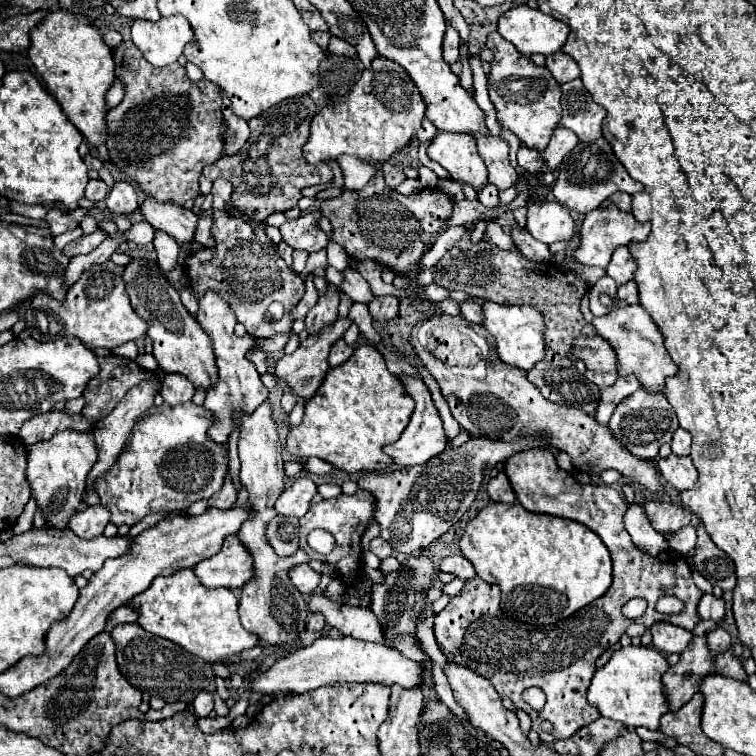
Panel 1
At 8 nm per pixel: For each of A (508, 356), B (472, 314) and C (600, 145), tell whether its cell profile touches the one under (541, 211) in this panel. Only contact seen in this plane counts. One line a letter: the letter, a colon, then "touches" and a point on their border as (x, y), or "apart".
A: apart
B: apart
C: touches (564, 205)

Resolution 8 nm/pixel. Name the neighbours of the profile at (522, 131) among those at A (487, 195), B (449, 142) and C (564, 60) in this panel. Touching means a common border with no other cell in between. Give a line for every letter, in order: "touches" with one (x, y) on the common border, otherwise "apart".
A: apart
B: apart
C: touches (552, 74)

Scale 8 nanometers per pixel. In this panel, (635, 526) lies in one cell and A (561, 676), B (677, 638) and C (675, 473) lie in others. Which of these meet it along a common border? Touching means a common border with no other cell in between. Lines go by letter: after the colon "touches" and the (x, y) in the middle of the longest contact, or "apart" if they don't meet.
A: touches (634, 543)
B: apart
C: apart

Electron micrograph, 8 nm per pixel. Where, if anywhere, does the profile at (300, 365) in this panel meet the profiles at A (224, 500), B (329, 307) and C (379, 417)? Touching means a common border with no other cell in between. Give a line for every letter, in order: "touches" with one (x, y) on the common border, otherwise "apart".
A: apart
B: touches (324, 329)
C: touches (319, 386)

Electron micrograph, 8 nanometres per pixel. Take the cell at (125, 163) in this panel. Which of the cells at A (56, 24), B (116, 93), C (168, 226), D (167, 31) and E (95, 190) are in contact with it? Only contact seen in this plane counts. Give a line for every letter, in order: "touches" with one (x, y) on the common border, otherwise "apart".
A: touches (107, 127)
B: touches (122, 97)
C: touches (167, 201)
D: touches (146, 58)
E: apart

